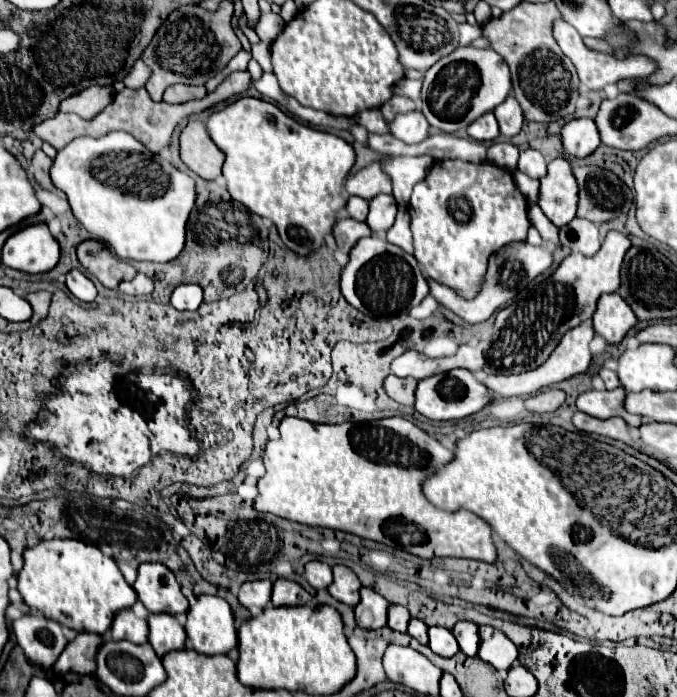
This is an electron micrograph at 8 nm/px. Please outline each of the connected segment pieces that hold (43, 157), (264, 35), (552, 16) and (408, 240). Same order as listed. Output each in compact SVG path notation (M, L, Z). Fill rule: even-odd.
M37 150L31 158L31 166L33 166L33 174L35 174L35 180L45 186L45 188L51 188L51 178L49 178L49 168L51 168L53 160L43 152L43 150Z
M267 12L267 14L261 14L261 20L259 20L255 32L257 32L257 36L261 38L261 42L273 44L275 38L281 34L283 26L285 26L285 22L283 22L283 18L281 18L279 14Z
M521 2L513 10L505 12L501 18L493 18L483 26L483 36L491 40L491 48L499 52L511 68L513 94L529 122L549 124L575 112L579 78L577 70L565 58L553 38L553 22L559 16L561 14L553 2Z
M399 206L399 212L397 212L397 218L395 218L395 224L385 232L385 238L403 248L405 252L413 252L413 238L411 238L411 220L409 220L409 214L407 214L407 208L405 206Z

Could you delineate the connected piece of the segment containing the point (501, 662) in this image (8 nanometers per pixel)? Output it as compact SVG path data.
M481 626L479 634L481 634L479 658L497 670L501 668L507 670L517 658L517 646L505 634L501 634L491 626Z

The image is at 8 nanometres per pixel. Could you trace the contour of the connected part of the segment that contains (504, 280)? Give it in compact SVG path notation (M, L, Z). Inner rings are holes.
M511 242L511 244L507 244L505 248L501 248L499 252L495 252L489 258L487 280L483 284L483 290L475 298L465 300L465 298L457 296L451 288L447 288L447 286L443 286L443 284L439 284L435 280L429 280L429 288L431 288L431 294L437 298L439 304L443 304L445 308L453 310L455 314L459 314L469 324L477 324L477 322L487 320L491 314L495 314L503 306L507 306L507 302L513 300L515 294L521 288L525 288L533 278L537 278L539 274L543 274L551 264L553 264L553 254L547 248L543 248L543 246L531 246L527 242Z

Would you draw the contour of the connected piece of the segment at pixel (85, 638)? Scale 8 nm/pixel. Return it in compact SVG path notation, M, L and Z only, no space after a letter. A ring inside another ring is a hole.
M79 634L73 642L67 644L63 654L53 666L53 672L77 672L81 676L96 671L97 648L103 644L103 636L97 634Z

